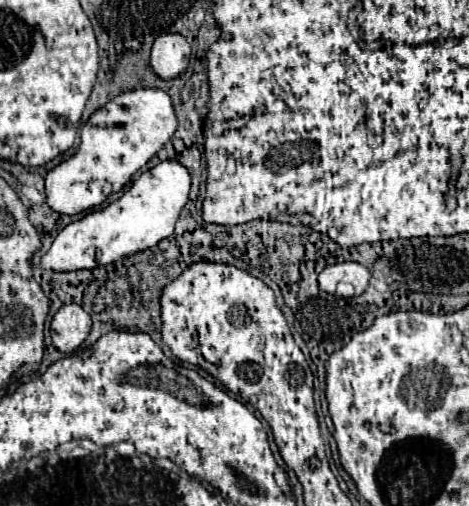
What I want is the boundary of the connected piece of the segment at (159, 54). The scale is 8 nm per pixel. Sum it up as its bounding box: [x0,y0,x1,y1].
[150,33,190,79]

